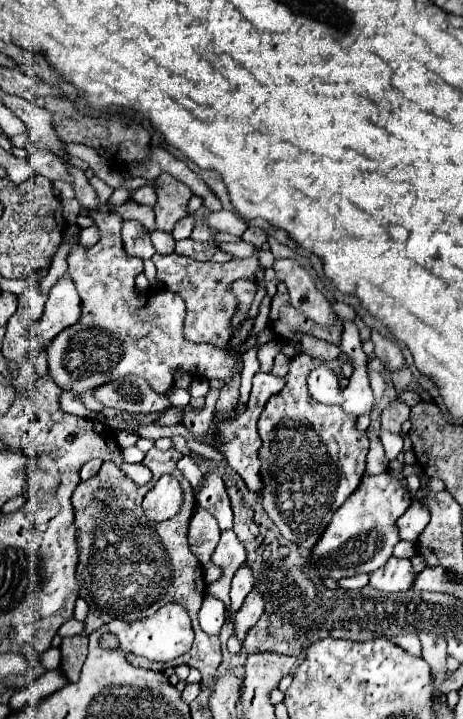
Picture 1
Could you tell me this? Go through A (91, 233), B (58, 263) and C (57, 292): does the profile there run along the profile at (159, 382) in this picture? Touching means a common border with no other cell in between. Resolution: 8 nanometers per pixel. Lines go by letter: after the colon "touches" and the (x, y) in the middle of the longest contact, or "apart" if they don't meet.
A: touches (95, 242)
B: touches (67, 256)
C: touches (77, 293)

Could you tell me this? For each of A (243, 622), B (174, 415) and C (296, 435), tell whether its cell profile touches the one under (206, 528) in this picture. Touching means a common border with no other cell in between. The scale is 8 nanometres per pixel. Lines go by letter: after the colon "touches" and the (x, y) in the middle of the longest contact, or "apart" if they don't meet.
A: apart
B: apart
C: apart

